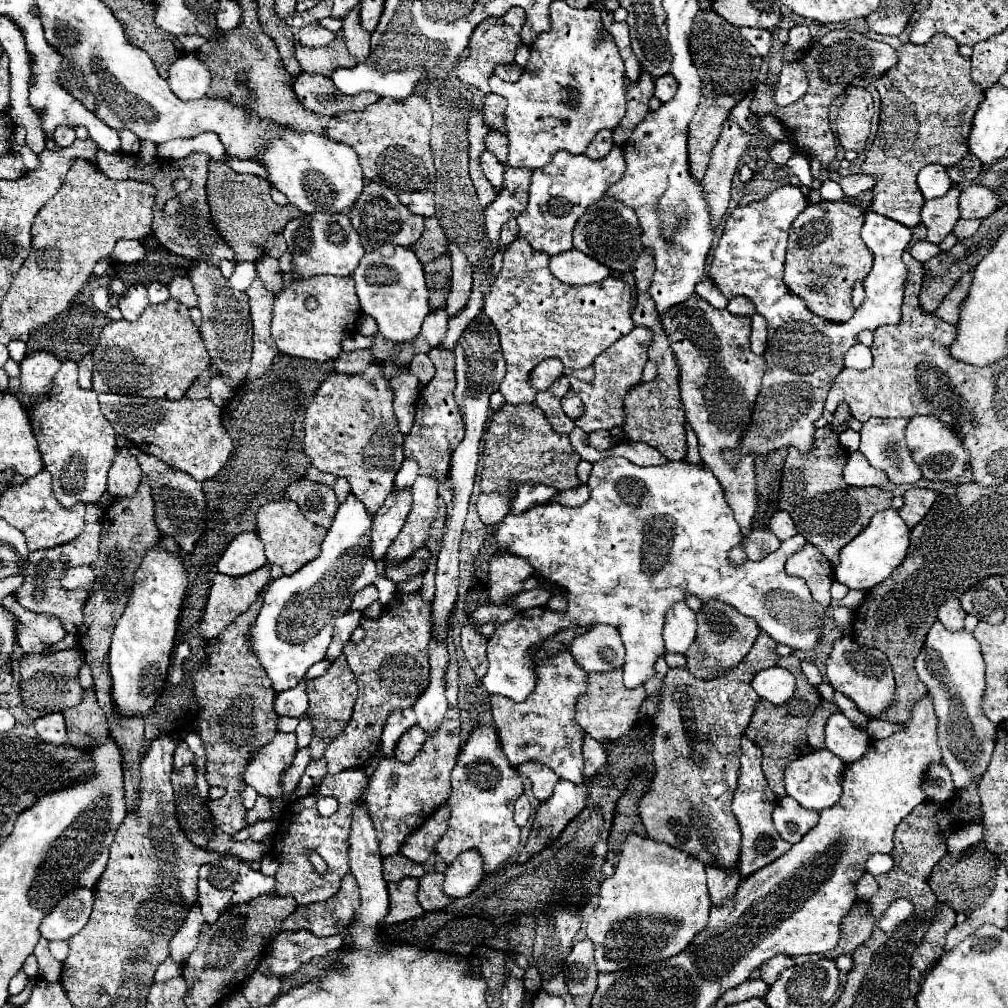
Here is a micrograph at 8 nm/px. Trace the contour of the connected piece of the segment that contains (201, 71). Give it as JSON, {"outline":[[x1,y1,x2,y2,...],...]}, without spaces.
{"outline":[[195,54,177,58,169,68,169,86,181,100,203,98,209,90,211,72]]}

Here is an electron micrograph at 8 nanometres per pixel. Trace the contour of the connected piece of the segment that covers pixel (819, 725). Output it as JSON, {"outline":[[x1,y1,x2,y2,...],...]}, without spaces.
{"outline":[[821,702,815,710,815,714,811,716,811,722,807,724,807,742,811,748,815,750,823,750,825,748,825,724,829,720,831,714,839,712,839,706,833,702]]}

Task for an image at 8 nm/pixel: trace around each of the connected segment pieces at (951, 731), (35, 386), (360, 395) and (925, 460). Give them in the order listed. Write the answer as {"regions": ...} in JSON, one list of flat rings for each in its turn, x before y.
{"regions":[[[935,620,923,650,915,658,915,670,935,702,943,764,949,768,957,788,967,786,971,780,981,778,981,774,987,770,995,744,995,724,991,724,981,710,985,690,985,662,981,658,979,642,971,632,951,632,939,620]],[[43,350,31,352,21,360,21,388,25,390,23,396,19,396,19,402,23,408,27,408,31,402,41,400,43,394,51,390,53,376,59,370,61,362]],[[371,364,359,374,331,374,317,388,305,412,305,454,311,458,311,464,321,472,347,478,351,492,365,504,369,514,377,514,393,490,395,474,399,472,405,458,403,438,405,436,401,434,393,412,393,388,377,364]],[[915,416,911,418,907,432,907,446,911,450,911,456,915,462,919,462,919,468,923,472,925,478,929,480,955,480,959,478,967,466,969,466,969,454,963,448,963,442,959,438,959,434,955,430,951,430,949,426,943,426,939,422,939,418,935,416]]]}

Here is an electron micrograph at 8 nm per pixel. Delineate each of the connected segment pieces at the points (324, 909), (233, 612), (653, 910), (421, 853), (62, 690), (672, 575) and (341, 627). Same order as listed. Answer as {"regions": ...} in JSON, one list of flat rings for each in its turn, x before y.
{"regions":[[[347,874,335,896,319,904,299,906,291,916,283,920,283,926,275,932,275,936,287,930,289,932,307,930,319,938,335,936,349,924,357,908,359,908,359,886,353,874]],[[269,564,245,574,245,576,223,576,223,574,215,574,211,580,211,588,209,588,209,596,207,596,207,604,205,604,205,614,201,620,201,636,205,640,215,638,221,634,223,628,227,628,239,614,243,614,257,598,259,590,263,588,263,584,267,584,269,580]],[[629,834,621,846,621,856,615,874,601,882,599,904,587,920,587,938,595,944,595,964,599,972,615,972,633,966,631,962,655,962,683,952,695,934,709,920,711,898,705,884,705,864,683,850,675,850,665,842,655,842,647,836]],[[441,806,429,822,425,822,419,830,415,830,411,836,407,836,405,844,401,846,401,852,419,864,425,864,427,858,431,856,431,850,435,848,435,842,445,834,449,822,449,808]],[[77,648,49,654,49,656,43,656,43,654,23,656,19,666,19,672,21,672,19,686,21,686,21,698,27,708,27,714,31,718,39,718,51,712,61,712,71,706,77,706,83,696,83,688,79,686,79,676,77,676,83,662,85,662,85,656]],[[610,456,593,464,587,486,591,490,591,496,583,506,567,507,557,502,537,506,535,502,547,502,553,498,553,488,535,482,523,482,523,486,517,490,517,500,513,502,513,512,523,514,509,514,497,526,497,546,511,554,517,552,519,556,525,556,539,576,561,584,567,590,567,608,563,612,551,612,549,606,523,610,509,622,497,626,487,646,489,670,483,676,483,686,487,692,523,702,535,686,535,672,531,670,533,662,529,658,531,650,535,648,531,646,545,642,551,634,563,628,595,624,611,624,619,630,627,650,623,664,625,686,641,686,645,680,653,678,653,664,665,652,665,612,677,600,685,600,687,594,693,594,703,602,711,598,723,600,729,606,737,608,743,616,755,618,759,628,767,632,775,642,781,642,793,650,815,650,825,620,825,608,821,608,821,604,811,598,809,588,803,580,787,578,785,574,785,560,805,544,805,538,801,534,782,541,775,552,763,558,763,562,745,560,735,566,729,560,729,552,735,544,741,542,743,534,731,514,731,508,725,502,721,484,705,466,671,462,659,468,639,468,626,458]],[[347,612,347,614,343,614,343,616,337,618,335,630,333,630,333,642,331,642,329,650,327,650,327,660,329,662,333,662,341,654,345,642,349,642,349,638,351,638,353,630,357,628,359,620,361,620,359,612]]]}

